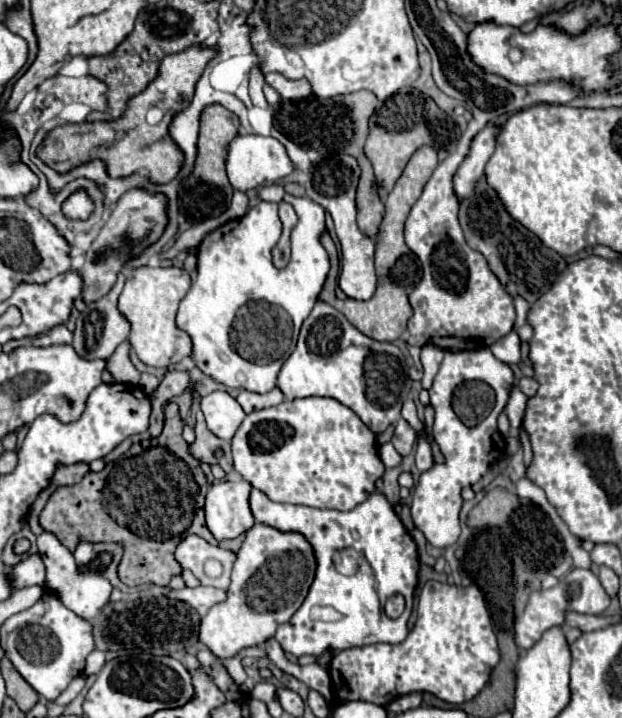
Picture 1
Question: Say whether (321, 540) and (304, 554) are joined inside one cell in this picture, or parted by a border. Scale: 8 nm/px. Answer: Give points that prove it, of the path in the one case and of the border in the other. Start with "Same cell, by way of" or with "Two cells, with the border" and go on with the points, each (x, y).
Two cells, with the border (275, 528), (284, 532), (302, 533), (314, 547), (317, 570), (316, 577), (312, 582), (312, 586), (310, 586), (308, 594)

